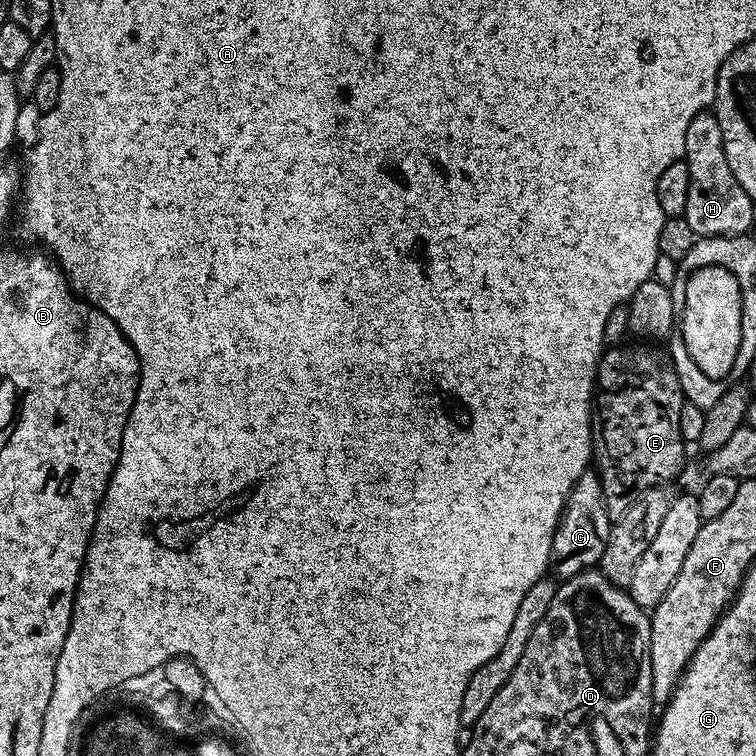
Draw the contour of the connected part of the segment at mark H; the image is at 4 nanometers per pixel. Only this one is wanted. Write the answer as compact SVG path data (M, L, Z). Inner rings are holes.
M705 110L699 112L690 122L686 130L686 150L684 151L684 163L690 170L690 194L686 198L686 210L683 218L696 232L697 237L706 236L743 236L749 231L752 224L752 208L754 201L742 190L738 178L734 178L734 170L730 170L730 162L726 162L726 146L722 146L722 129L718 126L718 118L715 111Z

